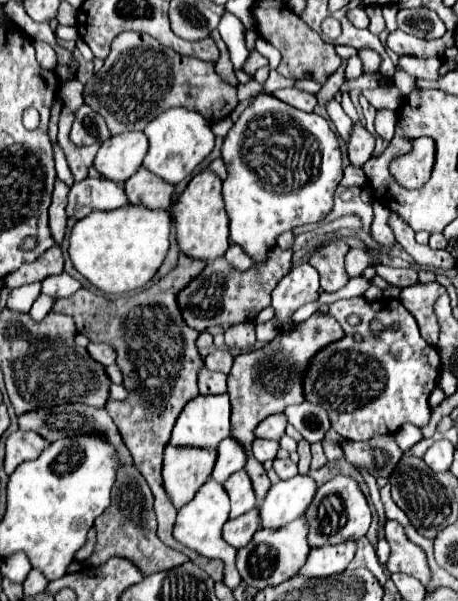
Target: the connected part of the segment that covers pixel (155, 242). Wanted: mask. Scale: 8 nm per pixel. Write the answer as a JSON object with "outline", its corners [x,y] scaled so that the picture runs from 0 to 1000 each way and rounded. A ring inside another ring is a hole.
{"outline":[[[286,338],[273,344],[203,351],[168,368],[151,394],[151,424],[164,448],[225,488],[277,488],[321,474],[369,414],[373,361],[365,348],[321,348]]]}

